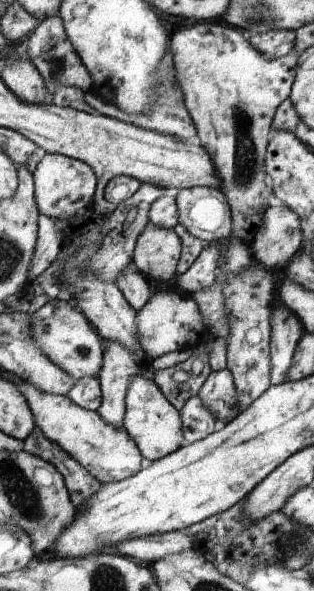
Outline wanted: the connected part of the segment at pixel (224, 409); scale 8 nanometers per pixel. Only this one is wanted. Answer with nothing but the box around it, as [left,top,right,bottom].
[198,369,241,424]

